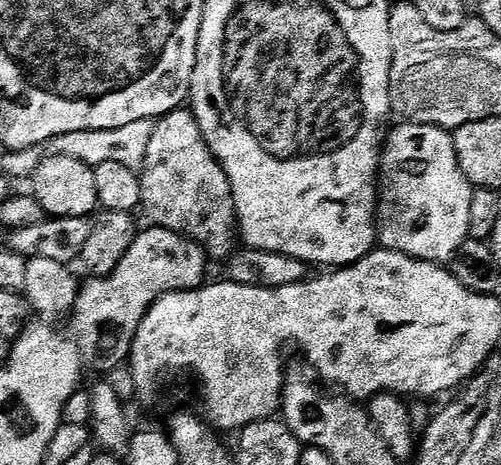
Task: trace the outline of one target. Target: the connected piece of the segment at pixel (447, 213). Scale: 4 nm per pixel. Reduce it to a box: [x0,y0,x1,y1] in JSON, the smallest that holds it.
[377,121,475,264]

